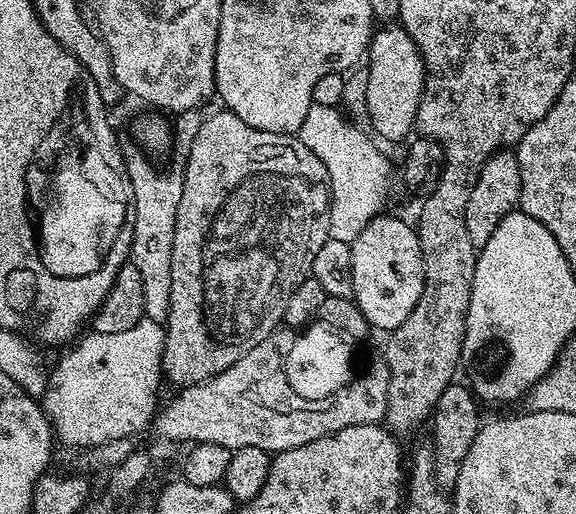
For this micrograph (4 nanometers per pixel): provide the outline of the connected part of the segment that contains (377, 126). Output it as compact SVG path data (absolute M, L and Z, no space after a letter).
M400 24L382 26L385 27L382 30L380 27L369 41L367 51L367 112L371 112L372 133L378 139L397 142L400 138L408 139L409 129L414 129L421 94L425 90L425 65L415 40L411 40Z

